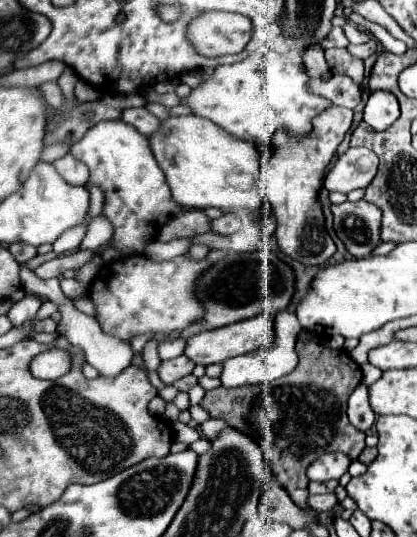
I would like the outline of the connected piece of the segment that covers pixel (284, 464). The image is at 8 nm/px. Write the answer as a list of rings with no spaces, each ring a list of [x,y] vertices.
[[[297,343],[299,365],[293,373],[265,385],[253,387],[217,387],[205,393],[201,407],[211,417],[221,417],[229,427],[259,439],[263,459],[273,477],[285,487],[291,499],[307,507],[305,469],[321,451],[345,451],[359,457],[365,449],[365,433],[355,429],[347,419],[347,399],[361,383],[361,367],[353,363],[345,349],[329,349],[321,343]]]

